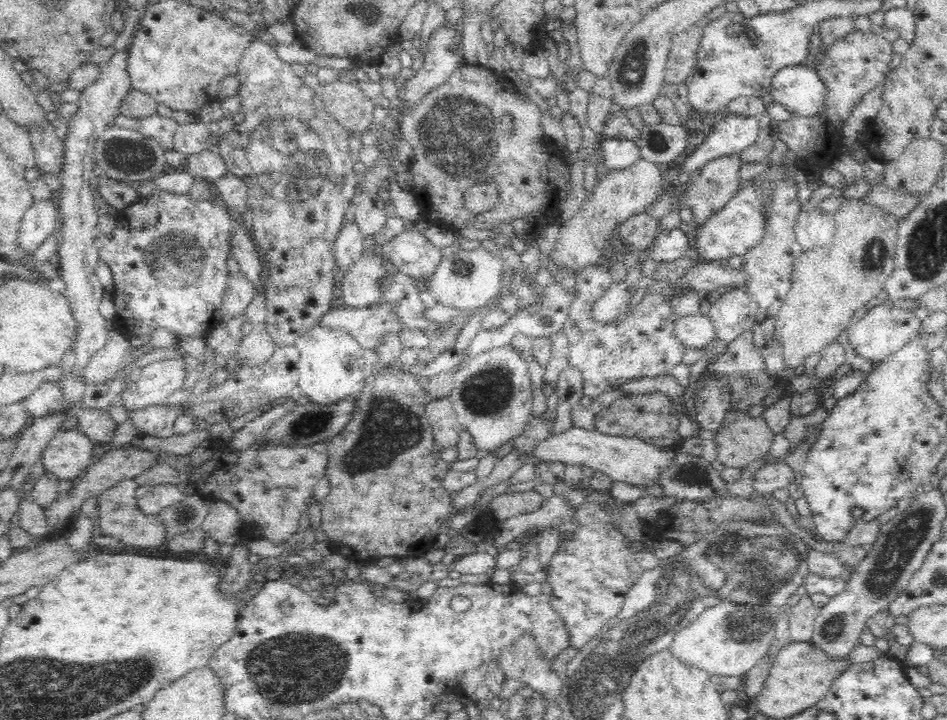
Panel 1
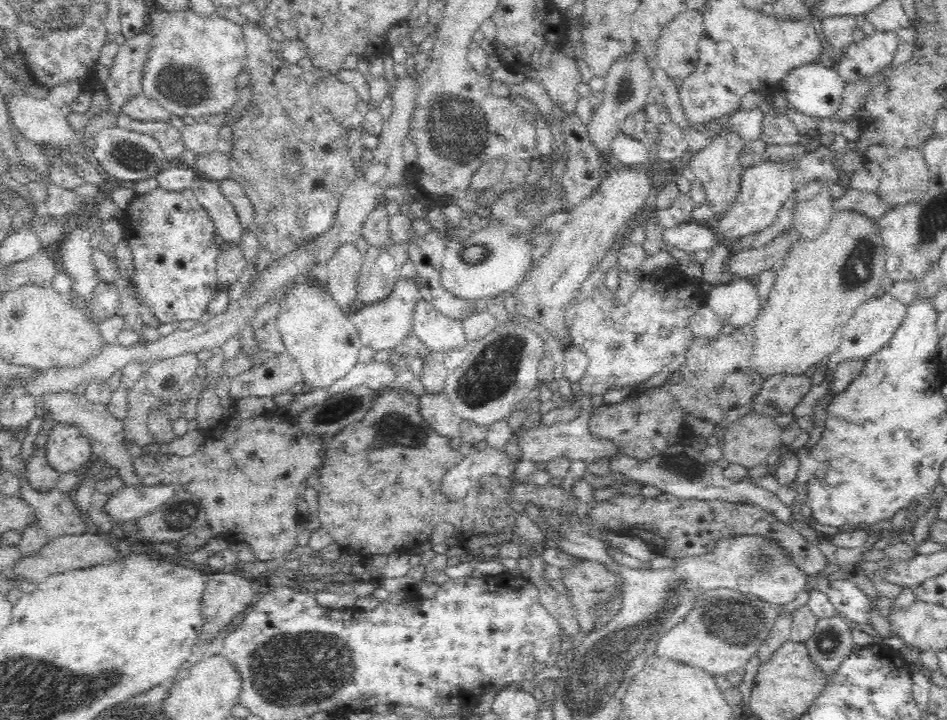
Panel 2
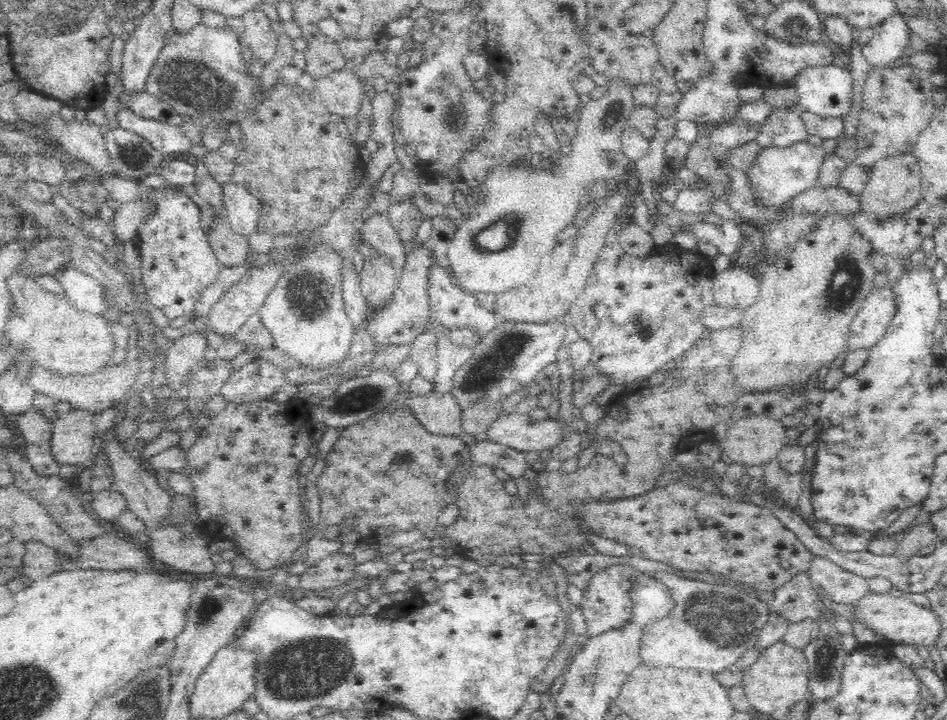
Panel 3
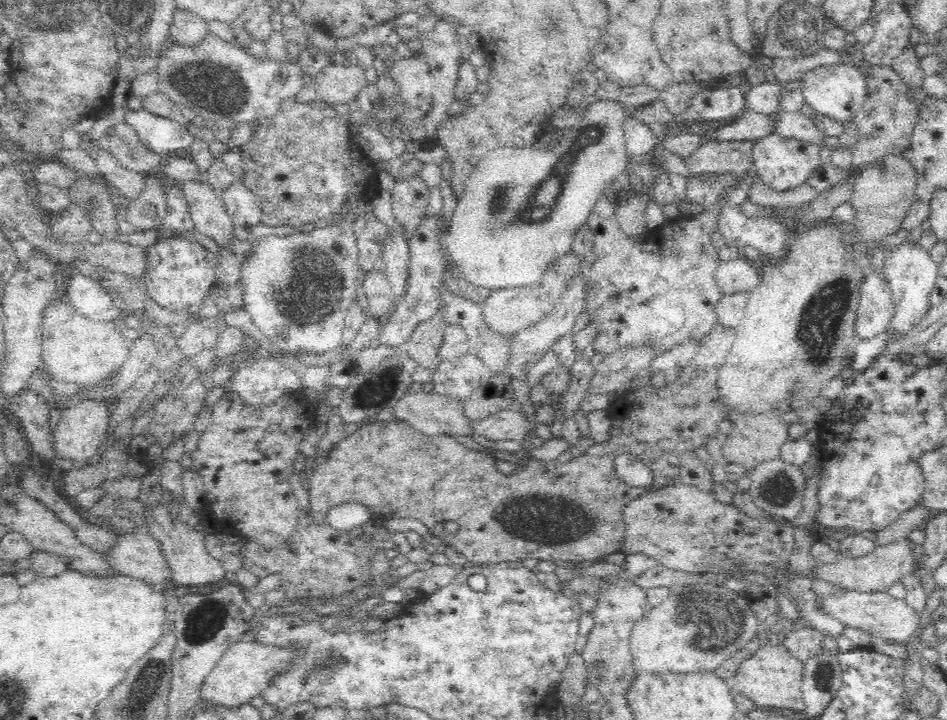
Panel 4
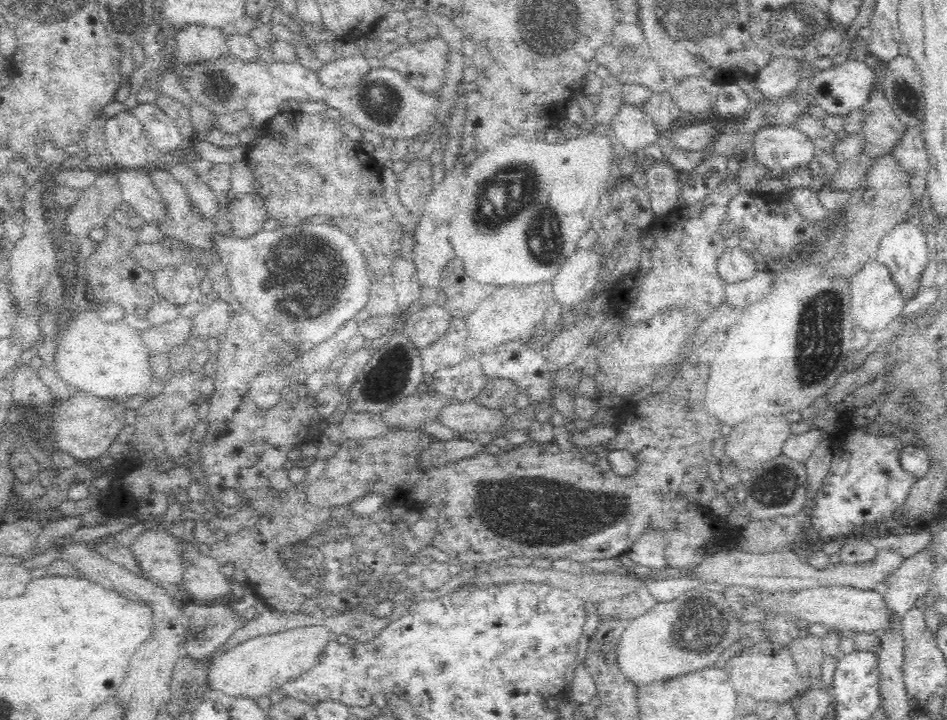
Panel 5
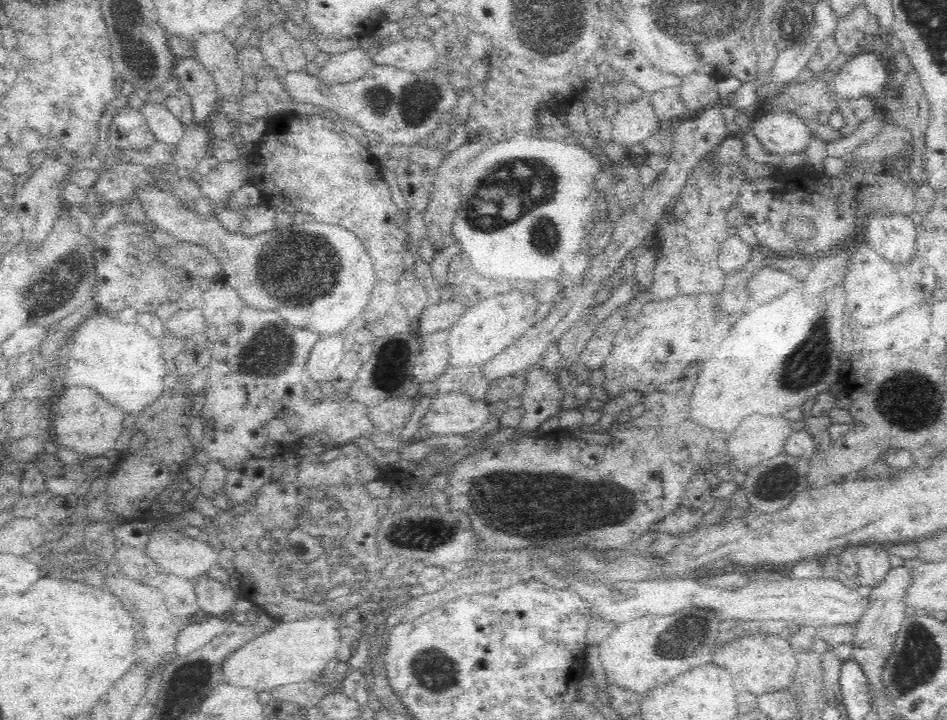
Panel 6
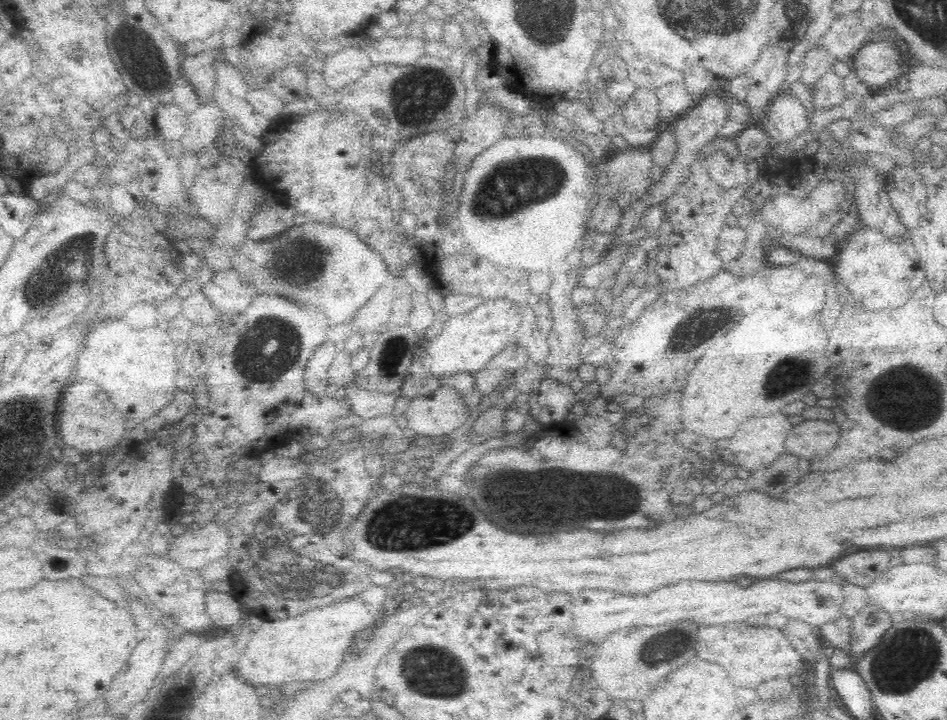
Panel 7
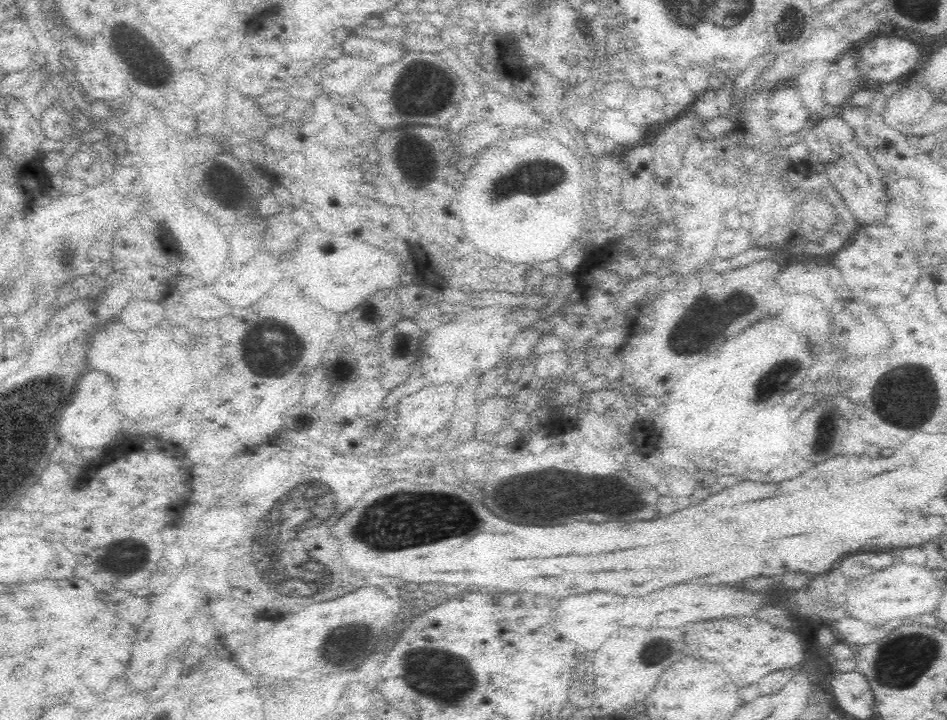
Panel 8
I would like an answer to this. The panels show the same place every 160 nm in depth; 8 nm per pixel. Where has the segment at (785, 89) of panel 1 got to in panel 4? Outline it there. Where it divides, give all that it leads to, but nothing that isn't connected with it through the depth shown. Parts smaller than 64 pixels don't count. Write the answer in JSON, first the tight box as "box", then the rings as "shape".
{"box":[801,64,868,124],"shape":[[[834,64],[824,65],[806,73],[801,81],[801,92],[804,94],[806,103],[813,107],[817,113],[839,121],[842,124],[850,122],[858,110],[863,108],[868,95],[868,80],[856,65]]]}

